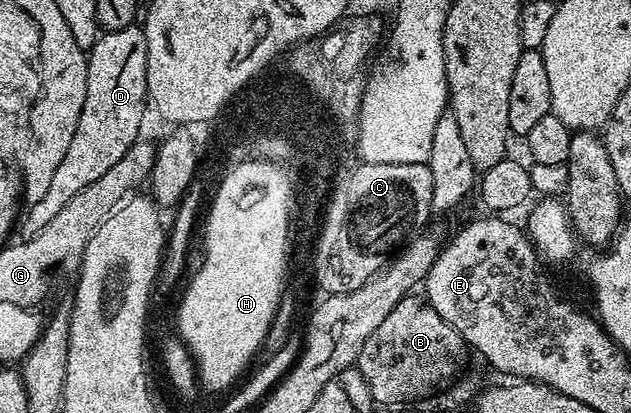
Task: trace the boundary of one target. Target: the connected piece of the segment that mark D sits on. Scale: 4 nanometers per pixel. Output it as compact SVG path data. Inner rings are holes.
M135 24L119 30L107 30L94 43L94 47L88 51L86 63L88 64L88 96L84 96L84 112L80 112L80 124L76 124L76 133L72 135L72 145L64 155L64 160L56 168L52 184L48 192L36 204L32 204L25 211L27 235L38 234L44 224L51 222L56 217L56 212L76 196L88 184L96 184L108 168L113 168L120 156L132 148L132 144L139 141L142 130L142 117L148 111L148 95L146 93L146 61L148 60L148 44L146 43L146 31L141 25Z

